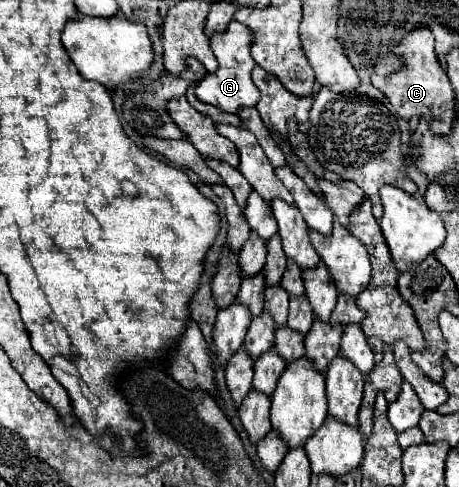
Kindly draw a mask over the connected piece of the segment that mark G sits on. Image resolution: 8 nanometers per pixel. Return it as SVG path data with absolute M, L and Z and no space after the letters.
M231 20L227 26L227 32L213 34L211 36L211 50L219 62L219 68L213 74L207 74L195 88L195 94L201 102L207 102L211 106L217 106L225 112L235 112L241 106L255 106L259 98L259 90L251 80L251 70L255 66L255 60L251 58L251 44L253 44L253 32L237 22Z

